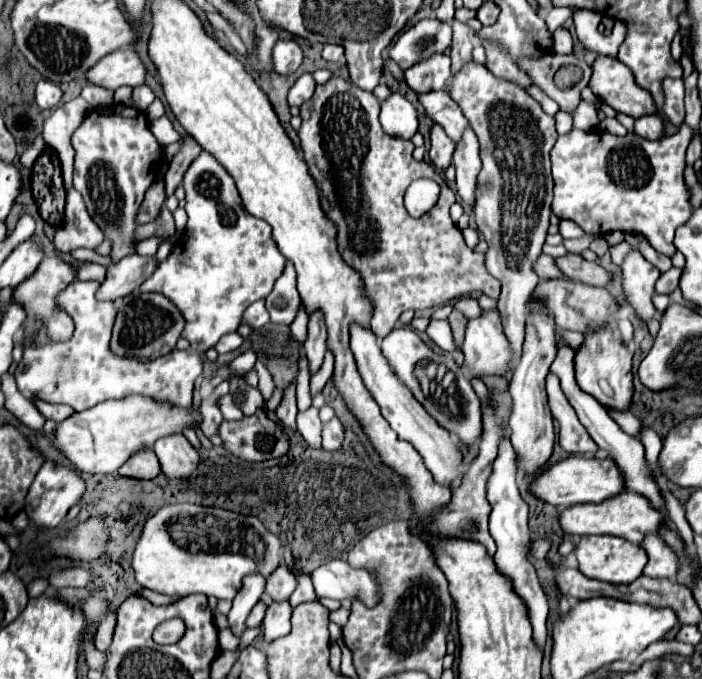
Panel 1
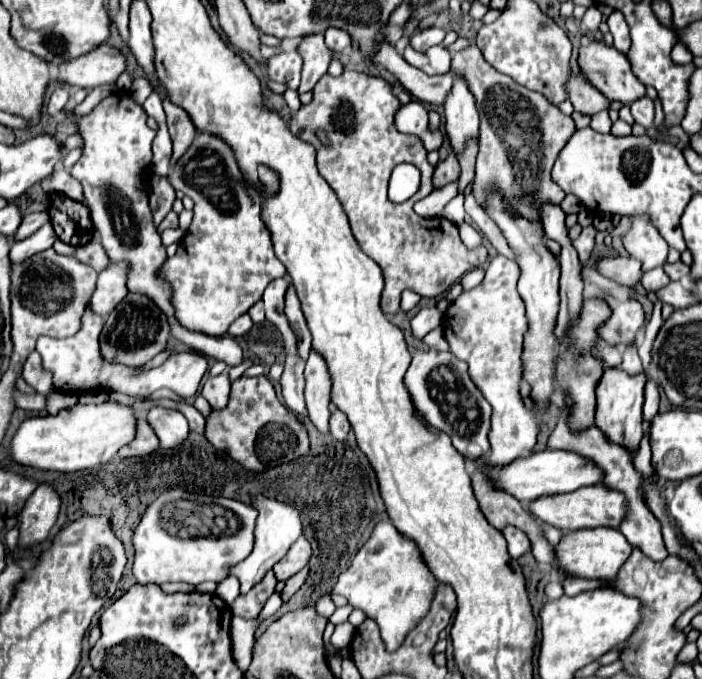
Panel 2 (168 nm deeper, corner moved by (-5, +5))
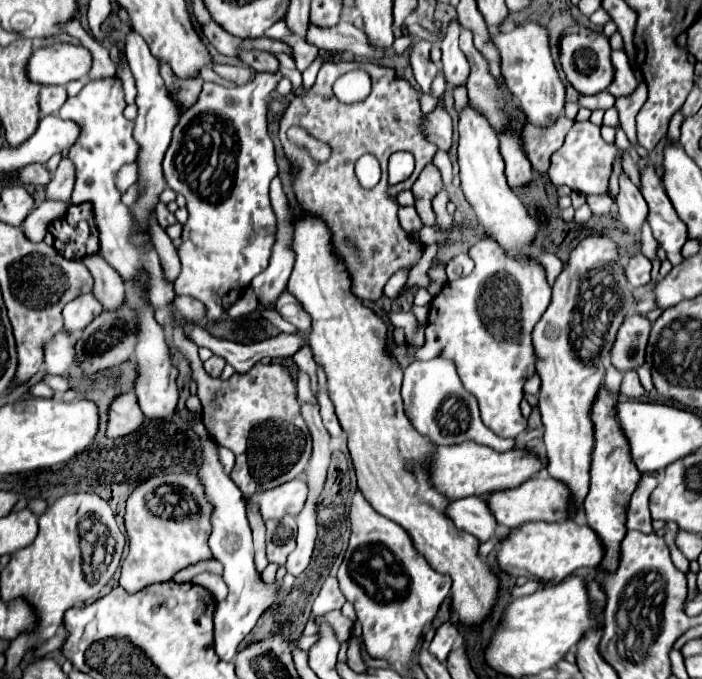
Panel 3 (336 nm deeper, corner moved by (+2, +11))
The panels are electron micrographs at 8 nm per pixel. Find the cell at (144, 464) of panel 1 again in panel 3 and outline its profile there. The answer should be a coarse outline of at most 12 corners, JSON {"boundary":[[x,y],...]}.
{"boundary":[[134,392],[118,394],[108,408],[108,438],[144,422]]}

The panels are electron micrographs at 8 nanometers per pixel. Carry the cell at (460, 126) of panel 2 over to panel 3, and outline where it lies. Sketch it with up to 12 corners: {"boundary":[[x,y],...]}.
{"boundary":[[454,18],[442,38],[442,72],[450,88],[466,84],[468,60]]}

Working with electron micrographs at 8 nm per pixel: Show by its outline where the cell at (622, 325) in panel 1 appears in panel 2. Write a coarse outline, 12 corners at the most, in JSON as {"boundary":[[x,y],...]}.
{"boundary":[[637,344],[625,346],[623,368],[627,374],[643,372]]}

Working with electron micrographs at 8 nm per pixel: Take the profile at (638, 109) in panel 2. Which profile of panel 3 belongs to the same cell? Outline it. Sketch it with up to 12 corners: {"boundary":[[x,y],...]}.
{"boundary":[[614,50],[614,80],[608,92],[616,98],[638,86],[624,50]]}

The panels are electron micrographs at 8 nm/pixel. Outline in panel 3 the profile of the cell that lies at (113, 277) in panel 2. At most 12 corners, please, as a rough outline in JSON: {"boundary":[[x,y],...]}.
{"boundary":[[82,294],[64,306],[68,334],[82,332],[100,312],[92,294]]}

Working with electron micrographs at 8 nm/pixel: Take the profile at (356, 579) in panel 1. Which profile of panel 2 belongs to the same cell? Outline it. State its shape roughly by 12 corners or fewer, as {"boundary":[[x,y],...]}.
{"boundary":[[379,522],[331,594],[381,628],[389,652],[427,614],[437,578]]}

